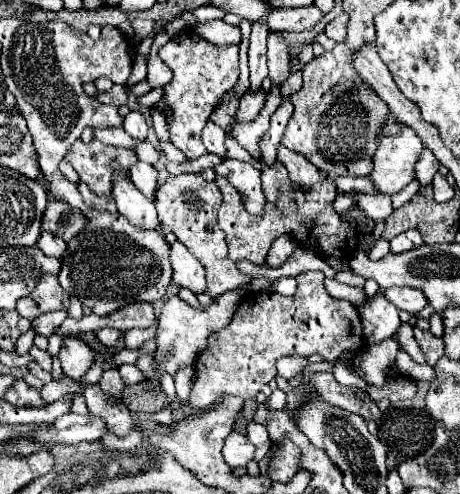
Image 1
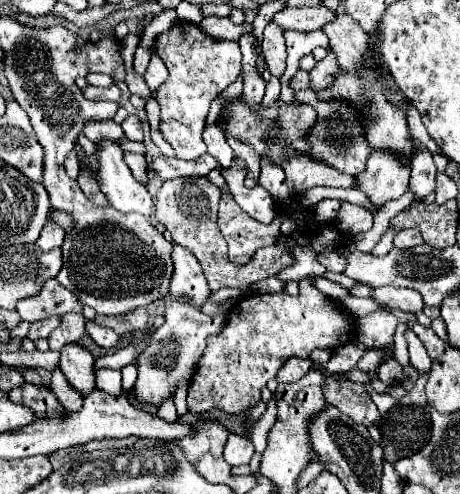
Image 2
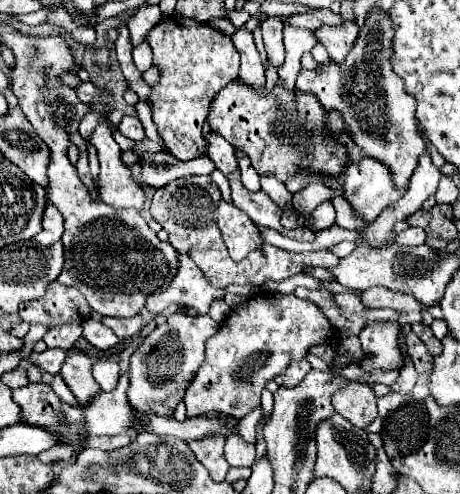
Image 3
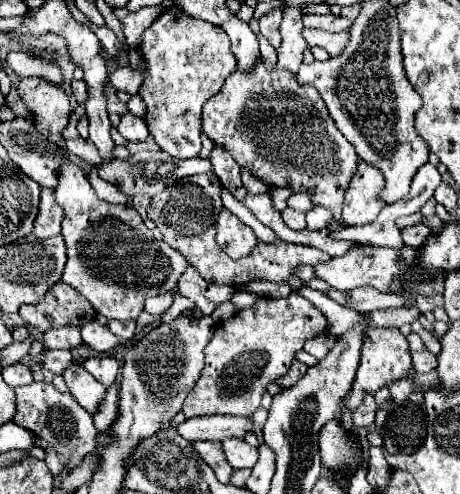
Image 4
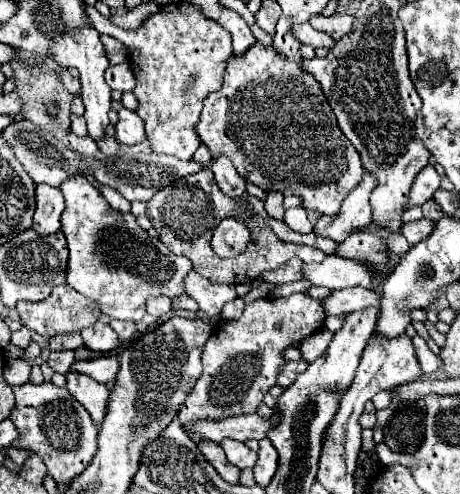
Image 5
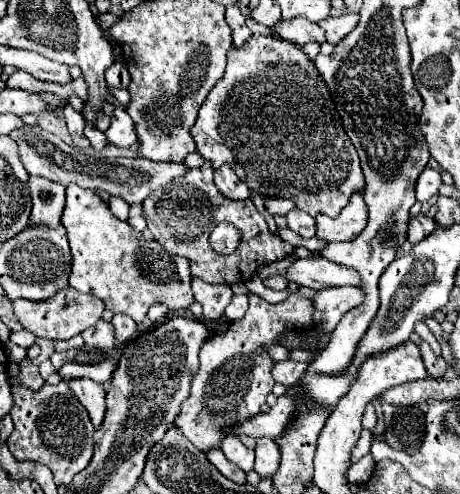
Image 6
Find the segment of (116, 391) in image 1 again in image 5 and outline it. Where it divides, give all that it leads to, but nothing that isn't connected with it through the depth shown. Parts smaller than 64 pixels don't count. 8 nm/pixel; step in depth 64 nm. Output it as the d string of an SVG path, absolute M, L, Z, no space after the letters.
M102 356L96 360L80 360L70 366L70 372L86 374L100 384L112 384L118 372L118 360L114 356Z

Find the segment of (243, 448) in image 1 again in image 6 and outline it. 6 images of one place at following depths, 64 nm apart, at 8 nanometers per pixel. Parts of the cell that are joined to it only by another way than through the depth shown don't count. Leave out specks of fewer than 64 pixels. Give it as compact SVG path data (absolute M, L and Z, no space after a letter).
M226 436L222 440L222 452L244 472L250 472L254 468L254 452L246 448L238 436Z

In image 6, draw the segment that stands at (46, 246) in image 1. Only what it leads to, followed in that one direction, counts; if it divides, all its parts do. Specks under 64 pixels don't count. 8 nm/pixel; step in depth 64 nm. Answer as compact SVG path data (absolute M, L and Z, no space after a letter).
M30 176L28 188L32 198L32 222L48 228L58 228L66 200L64 184L44 180L42 176Z

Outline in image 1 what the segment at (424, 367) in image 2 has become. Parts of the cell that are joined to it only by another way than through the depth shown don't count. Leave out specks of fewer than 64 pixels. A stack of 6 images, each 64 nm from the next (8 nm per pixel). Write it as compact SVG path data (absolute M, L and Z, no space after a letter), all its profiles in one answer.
M404 324L400 330L398 330L398 336L400 336L400 344L402 348L410 354L410 358L418 364L426 364L426 356L422 354L418 342L414 340L414 334L412 334L412 326L410 324Z

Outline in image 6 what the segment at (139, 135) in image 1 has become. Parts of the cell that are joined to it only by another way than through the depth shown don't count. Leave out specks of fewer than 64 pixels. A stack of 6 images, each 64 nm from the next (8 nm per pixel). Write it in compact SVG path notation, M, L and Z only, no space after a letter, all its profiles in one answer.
M124 106L114 108L114 112L112 112L112 124L110 124L110 128L104 134L106 134L108 144L112 144L112 146L128 148L128 146L136 144L134 122L130 120L128 112L124 110Z

